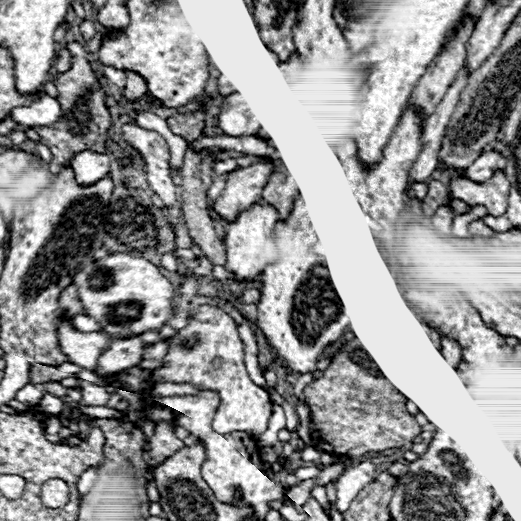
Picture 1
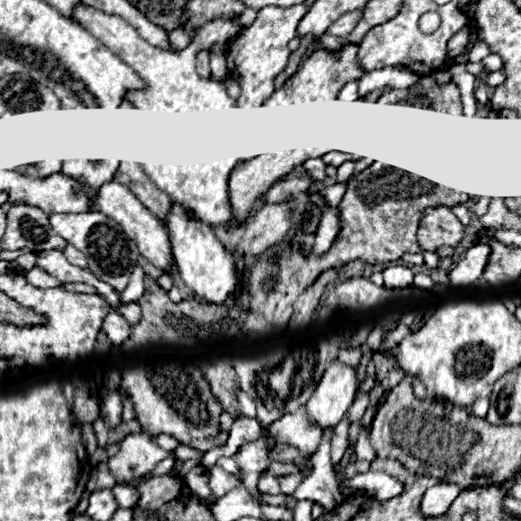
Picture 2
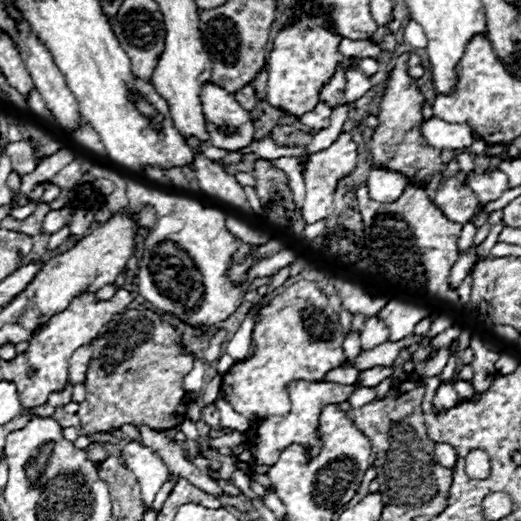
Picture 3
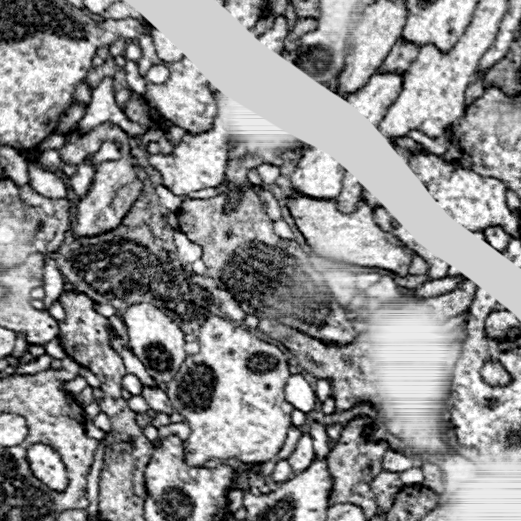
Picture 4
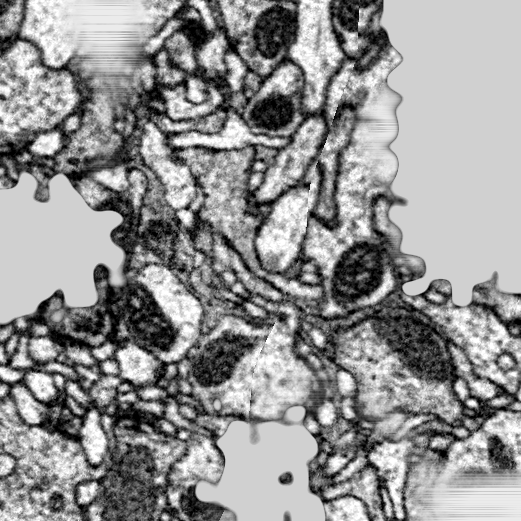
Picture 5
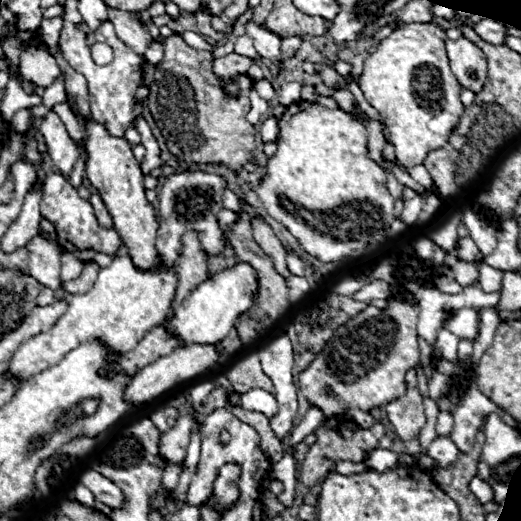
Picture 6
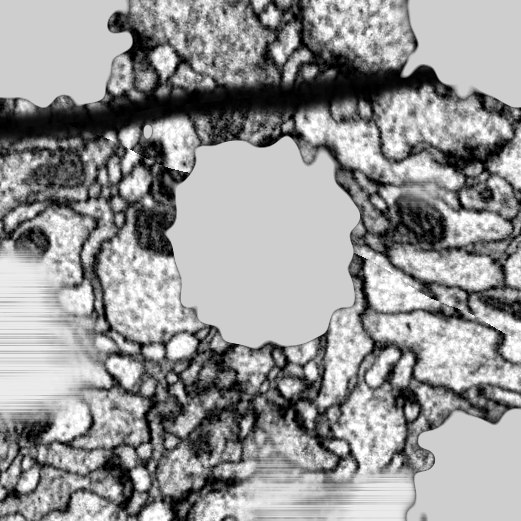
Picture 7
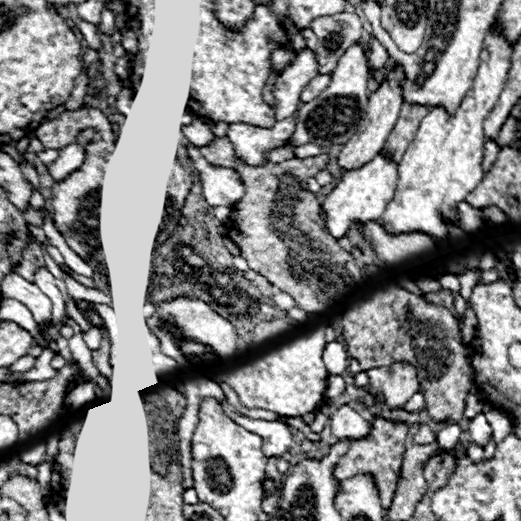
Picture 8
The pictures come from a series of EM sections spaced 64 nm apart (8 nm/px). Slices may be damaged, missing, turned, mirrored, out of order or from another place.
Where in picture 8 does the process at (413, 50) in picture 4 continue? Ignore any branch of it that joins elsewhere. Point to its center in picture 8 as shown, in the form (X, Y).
(409, 120)

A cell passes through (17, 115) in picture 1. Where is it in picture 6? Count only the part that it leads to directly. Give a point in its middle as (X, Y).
(378, 460)

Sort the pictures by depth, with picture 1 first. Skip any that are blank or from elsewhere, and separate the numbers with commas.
1, 3, 5, 6, 2, 8, 7, 4

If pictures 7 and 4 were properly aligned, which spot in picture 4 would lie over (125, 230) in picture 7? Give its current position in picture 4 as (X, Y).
(188, 414)

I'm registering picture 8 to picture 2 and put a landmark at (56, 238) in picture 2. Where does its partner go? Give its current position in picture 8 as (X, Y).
(329, 68)

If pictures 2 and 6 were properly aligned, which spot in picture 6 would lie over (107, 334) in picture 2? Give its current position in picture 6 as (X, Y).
(240, 410)

